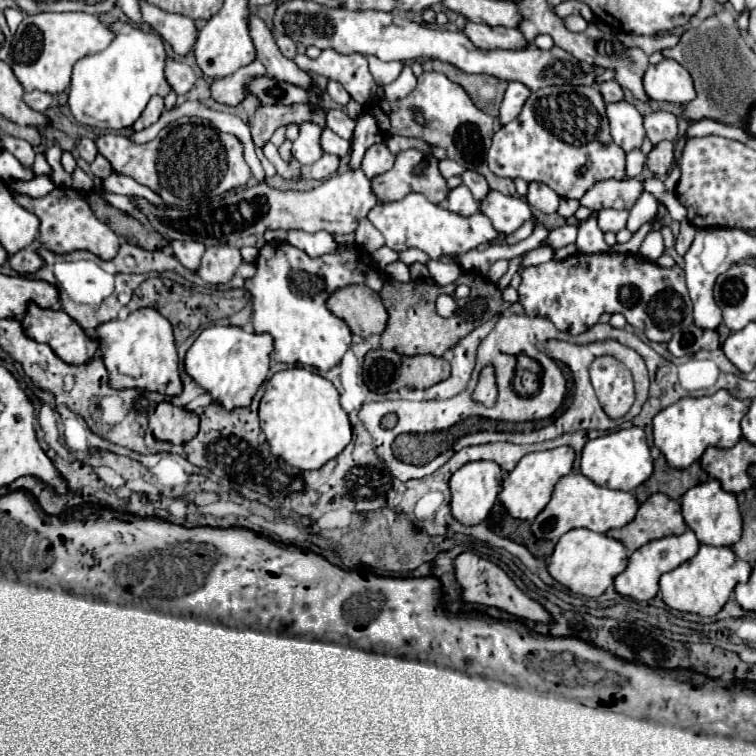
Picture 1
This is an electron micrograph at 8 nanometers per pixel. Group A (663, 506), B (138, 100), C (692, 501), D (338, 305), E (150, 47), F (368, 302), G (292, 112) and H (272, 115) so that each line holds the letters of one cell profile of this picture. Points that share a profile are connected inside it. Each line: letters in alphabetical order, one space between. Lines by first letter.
A
B E
C
D F
G H

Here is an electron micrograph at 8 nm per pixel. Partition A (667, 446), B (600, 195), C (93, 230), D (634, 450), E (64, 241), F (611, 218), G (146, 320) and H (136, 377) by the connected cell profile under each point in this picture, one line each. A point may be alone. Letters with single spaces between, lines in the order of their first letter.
A
B
C E
D
F
G H

